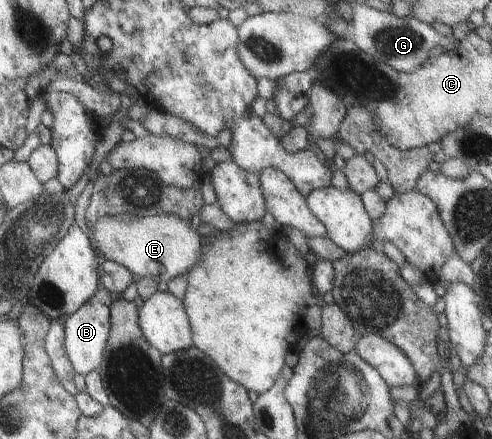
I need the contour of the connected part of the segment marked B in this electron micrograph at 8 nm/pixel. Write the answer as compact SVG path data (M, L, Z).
M98 287L97 293L85 306L67 317L66 349L68 349L70 363L73 364L74 371L83 376L96 370L102 361L104 347L106 347L109 336L112 303L110 292Z

